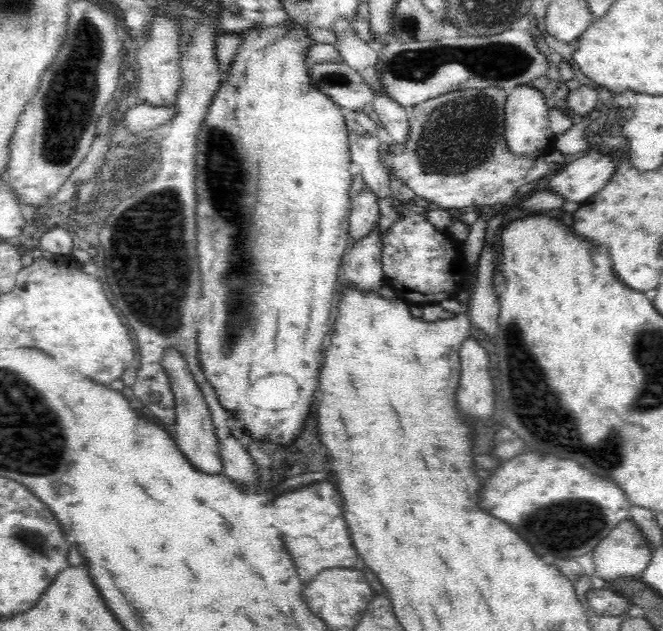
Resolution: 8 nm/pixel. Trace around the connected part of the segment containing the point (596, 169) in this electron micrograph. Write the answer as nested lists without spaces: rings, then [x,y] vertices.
[[[602,149],[588,150],[585,155],[567,163],[549,181],[548,189],[562,195],[565,202],[580,204],[600,192],[618,169],[617,159]]]

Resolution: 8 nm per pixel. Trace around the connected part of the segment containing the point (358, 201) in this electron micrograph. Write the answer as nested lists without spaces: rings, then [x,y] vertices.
[[[366,189],[359,191],[351,200],[349,216],[349,244],[352,245],[361,238],[367,237],[371,228],[380,218],[379,202],[376,195]]]

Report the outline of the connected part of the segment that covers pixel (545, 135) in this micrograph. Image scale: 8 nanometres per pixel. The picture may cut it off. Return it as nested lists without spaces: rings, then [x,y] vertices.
[[[528,83],[514,87],[505,102],[504,138],[508,149],[519,156],[532,156],[538,150],[552,146],[556,136],[550,129],[549,111],[540,89]]]

